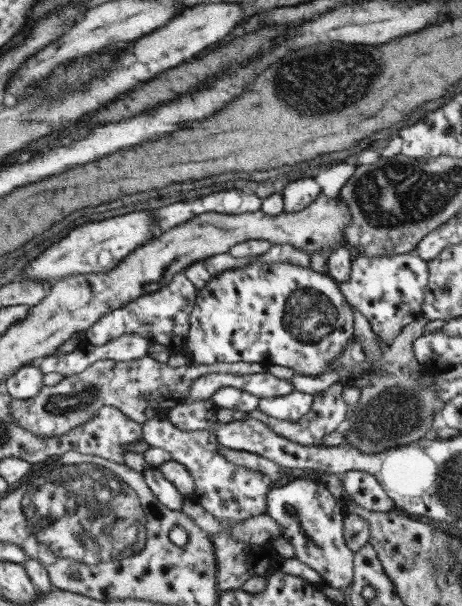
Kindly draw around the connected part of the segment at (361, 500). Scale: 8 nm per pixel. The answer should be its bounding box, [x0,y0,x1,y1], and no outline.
[341,469,394,512]

